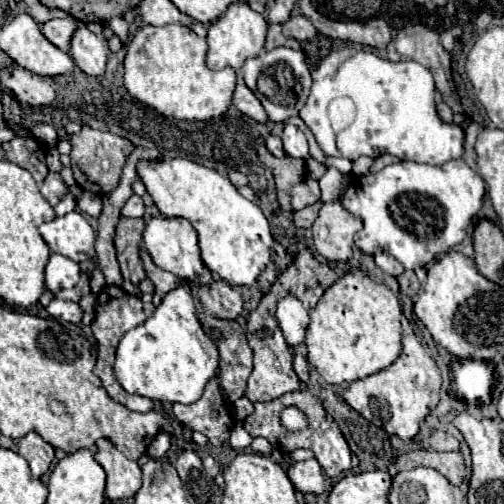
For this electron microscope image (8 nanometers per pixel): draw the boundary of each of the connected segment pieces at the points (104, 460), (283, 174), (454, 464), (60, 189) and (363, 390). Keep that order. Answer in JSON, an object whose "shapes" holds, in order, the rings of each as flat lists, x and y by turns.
{"shapes":[[[100,438,96,462,104,468,106,480,106,496,110,500,128,500,142,486,142,470,136,462,128,460,110,440]],[[264,144,258,146,258,158,274,174,276,196,278,196,278,202,280,202,282,210,290,210,292,212,292,208,290,208,290,188,304,180,306,162,300,160,300,158,296,158,296,160,278,160,276,156,272,156,266,150]],[[434,450,408,452,408,454,400,456,388,468,388,472,390,472,390,476,396,476,400,470,412,470,416,466,438,470,454,486,460,486,464,482,464,476,466,476,466,464,464,464,464,456,460,452,434,452]],[[50,172,50,174,44,178,40,192,42,192,42,196,44,196,52,206,54,206,54,204,58,204,60,198,68,192,68,188,66,188,66,184,62,182,60,174]],[[402,322,402,348,404,350,400,358,392,366,368,378,352,382,342,396,368,422,384,428,388,434,396,434,406,440,418,434,420,422,436,408,440,400,442,376,436,362,428,356,428,352,412,332,410,322]]]}

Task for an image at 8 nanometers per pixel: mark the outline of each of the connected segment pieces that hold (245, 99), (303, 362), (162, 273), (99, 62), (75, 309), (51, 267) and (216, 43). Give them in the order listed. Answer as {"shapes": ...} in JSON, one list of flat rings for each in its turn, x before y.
{"shapes":[[[242,78,238,80,236,90,234,90,234,106,236,106,242,114,250,116,252,120,256,120,256,122,260,122,260,124,266,124,266,122,268,122,268,116,266,116,262,104,260,104,258,98,248,90,248,86,244,84]],[[302,354,294,356,294,372,298,374,298,378,306,384,310,380,310,372,308,372,308,360]],[[140,248,140,258,142,258,142,262,144,262,146,276,154,282,154,288,156,288,156,290,154,290,154,300,152,300,152,302,158,306,160,300,164,298,164,294,178,286,178,278,176,278,174,274,166,272,166,270,156,268,154,262,152,262,152,258,150,258,150,254,146,252,146,248]],[[84,24,74,32,70,56,74,58,76,66,90,74,90,76,102,76,108,62,108,46,106,40,100,40,96,34,92,34]],[[54,298,48,306,46,306,48,314,60,322,74,322,78,324,82,320,82,310,76,302,66,302,60,298]],[[52,254,48,264,46,264,46,288,50,292,62,290,62,288,72,288,76,286,80,278,80,266,62,256,62,254]],[[232,2,228,10,208,28,208,56,206,64,212,70,222,70,226,66,238,70,244,60,254,58,260,54,266,42,266,20,262,14,254,12,246,2]]]}

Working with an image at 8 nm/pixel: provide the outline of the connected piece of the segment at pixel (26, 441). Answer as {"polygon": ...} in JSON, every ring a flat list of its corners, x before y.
{"polygon":[[30,432,18,440,18,454,28,460,34,478,40,478,42,474,46,474,50,468,50,462,54,460,54,448,46,440,42,440,40,434,36,432]]}

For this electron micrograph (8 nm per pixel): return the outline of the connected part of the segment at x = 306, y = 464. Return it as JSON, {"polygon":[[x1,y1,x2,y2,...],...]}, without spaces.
{"polygon":[[316,458,292,464,288,468,288,478,300,492,312,492,312,494,324,492,324,472]]}

